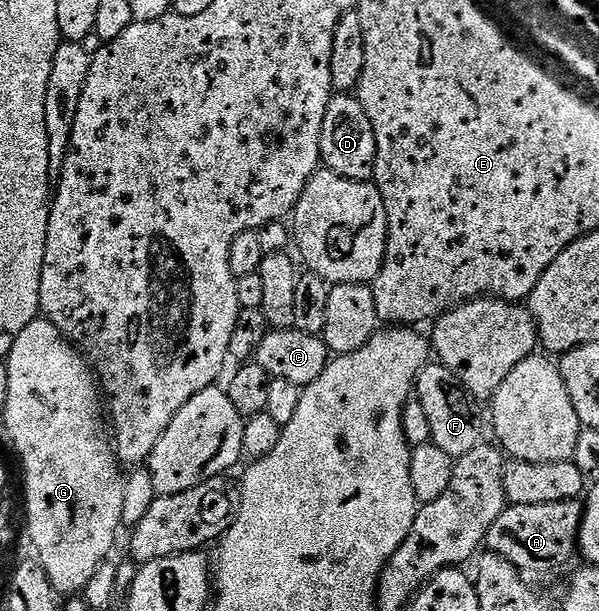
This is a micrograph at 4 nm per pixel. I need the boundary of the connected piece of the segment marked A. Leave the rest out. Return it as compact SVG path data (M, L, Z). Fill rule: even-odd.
M579 500L545 502L541 506L511 504L504 507L497 522L489 526L486 547L494 555L513 562L513 566L524 574L555 572L565 567L571 559L576 559L583 507Z

